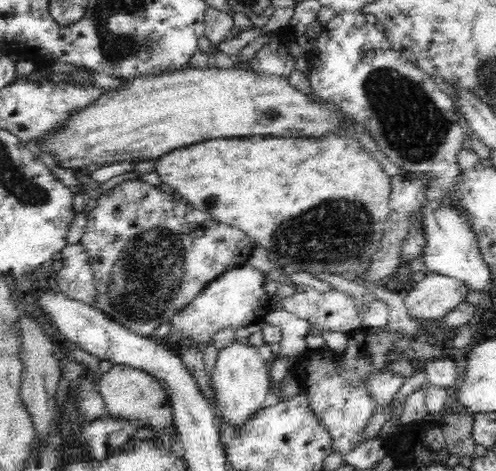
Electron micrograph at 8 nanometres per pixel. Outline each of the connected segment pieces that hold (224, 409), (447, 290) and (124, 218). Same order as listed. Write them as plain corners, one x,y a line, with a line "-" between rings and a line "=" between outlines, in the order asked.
236,340
219,351
215,368
212,372
213,386
217,394
217,407
223,416
223,420
230,425
230,429
242,429
260,408
264,408
270,402
271,377
270,367
260,357
259,349
241,343
=
426,272
426,276
420,282
414,284
412,291
404,298
408,316
416,322
430,323
431,321
442,319
449,314
466,299
468,289
464,288
459,280
448,276
439,276
435,272
=
128,179
117,184
114,188
102,193
97,198
96,207
87,212
87,227
81,238
81,246
84,247
85,254
89,256
89,263
94,273
94,284
96,286
96,297
94,307
108,314
115,322
122,324
137,336
152,337
158,327
164,322
168,322
177,312
182,311
190,302
193,302
218,276
222,276
232,268
246,264
255,248
255,242
242,230
234,228
214,220
206,211
196,210
183,196
174,196
162,191
156,185
150,185
140,179

